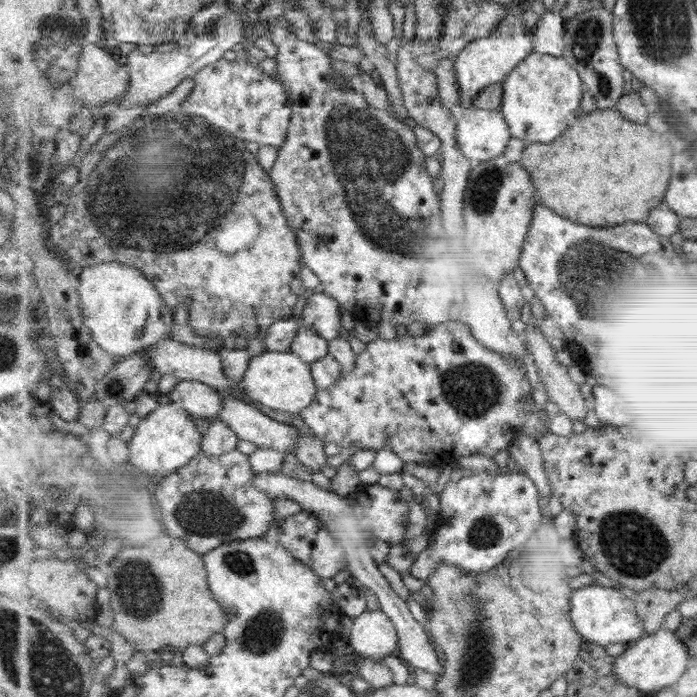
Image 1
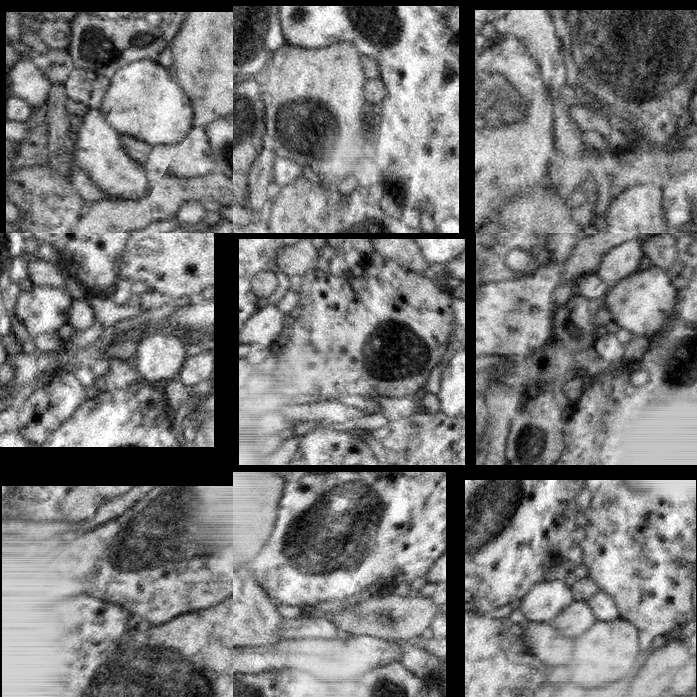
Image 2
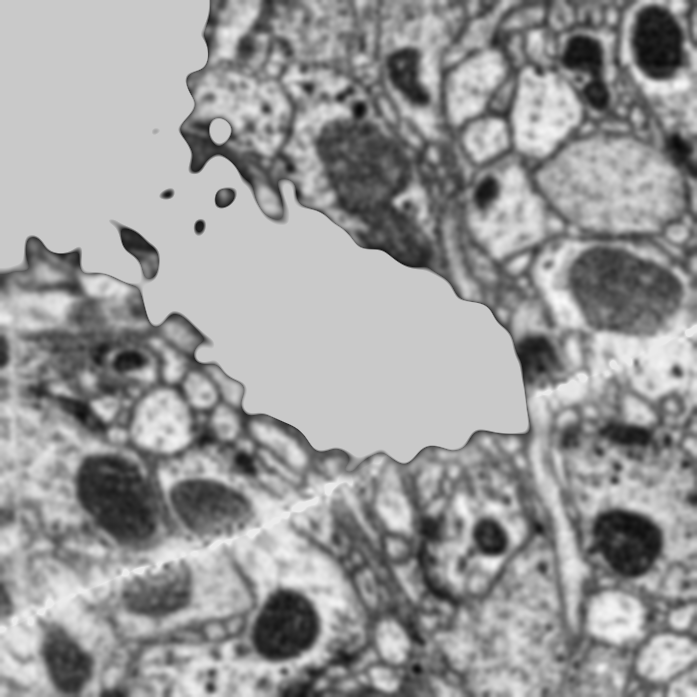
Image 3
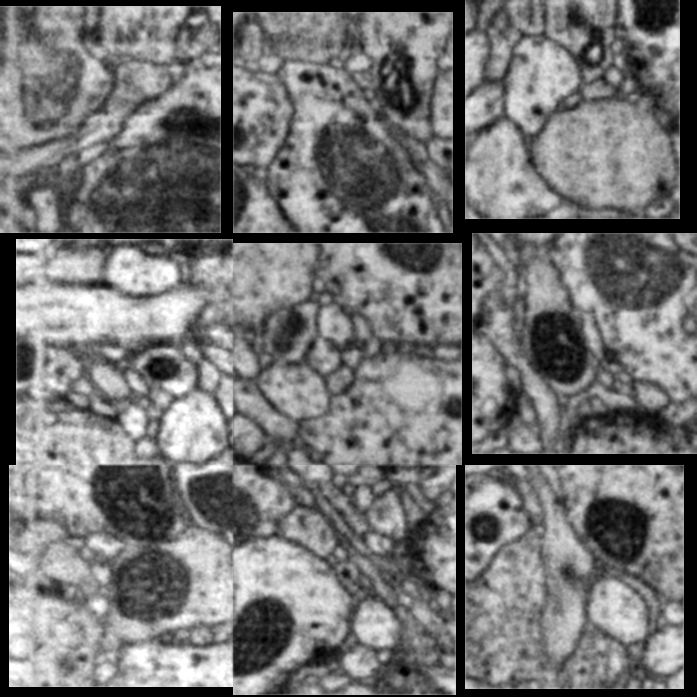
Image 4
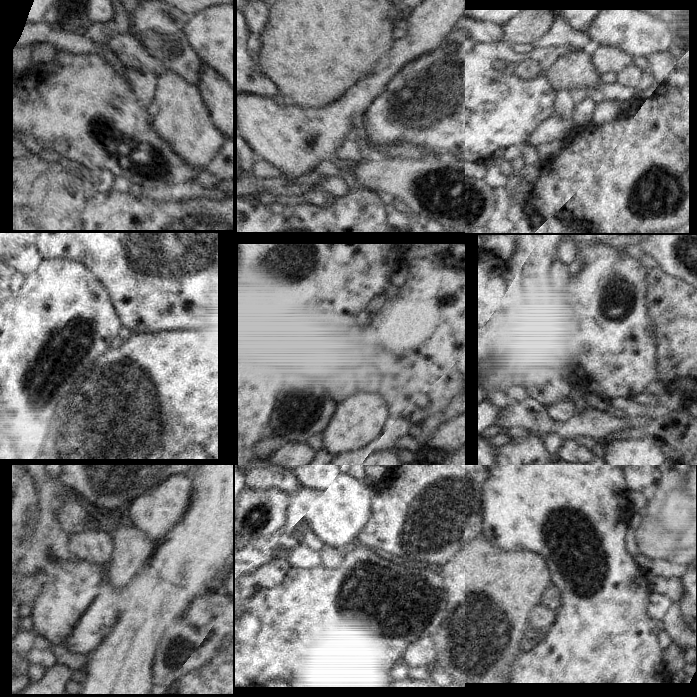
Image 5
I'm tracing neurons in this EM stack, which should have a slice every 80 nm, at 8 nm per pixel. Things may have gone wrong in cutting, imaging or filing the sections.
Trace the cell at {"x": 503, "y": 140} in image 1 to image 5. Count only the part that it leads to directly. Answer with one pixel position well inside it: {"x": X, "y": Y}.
{"x": 220, "y": 96}

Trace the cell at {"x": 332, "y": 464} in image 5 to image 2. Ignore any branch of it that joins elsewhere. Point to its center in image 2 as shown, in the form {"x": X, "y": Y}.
{"x": 588, "y": 254}

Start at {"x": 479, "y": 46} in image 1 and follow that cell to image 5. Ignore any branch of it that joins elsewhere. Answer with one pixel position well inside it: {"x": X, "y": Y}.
{"x": 182, "y": 117}

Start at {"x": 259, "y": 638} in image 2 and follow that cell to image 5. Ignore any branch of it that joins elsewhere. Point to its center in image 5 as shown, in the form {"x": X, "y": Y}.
{"x": 293, "y": 140}

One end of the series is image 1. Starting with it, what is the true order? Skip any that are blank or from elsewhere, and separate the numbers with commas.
1, 2, 3, 4, 5

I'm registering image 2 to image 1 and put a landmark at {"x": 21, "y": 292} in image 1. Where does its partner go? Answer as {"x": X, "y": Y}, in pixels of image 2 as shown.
{"x": 486, "y": 412}

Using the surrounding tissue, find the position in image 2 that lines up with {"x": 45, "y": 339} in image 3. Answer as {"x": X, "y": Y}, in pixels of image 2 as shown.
{"x": 529, "y": 387}

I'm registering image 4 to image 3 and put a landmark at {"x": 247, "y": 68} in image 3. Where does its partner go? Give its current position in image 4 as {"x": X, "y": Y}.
{"x": 240, "y": 62}

